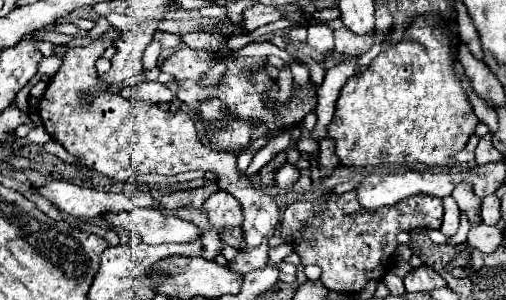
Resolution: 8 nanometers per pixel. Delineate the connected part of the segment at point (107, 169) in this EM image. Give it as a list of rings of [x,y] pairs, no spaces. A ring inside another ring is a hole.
[[[112,27],[100,37],[100,41],[88,47],[74,47],[66,53],[62,67],[50,77],[46,91],[38,101],[38,115],[44,129],[82,165],[112,179],[128,181],[132,175],[146,173],[178,175],[198,169],[212,171],[218,177],[220,189],[232,193],[244,209],[244,247],[230,263],[232,271],[246,273],[264,267],[268,263],[268,239],[274,235],[276,223],[280,221],[274,197],[252,185],[250,179],[236,169],[236,153],[202,145],[196,125],[188,113],[162,113],[158,107],[130,101],[118,91],[110,91],[110,87],[100,83],[96,61],[102,57],[108,45],[118,40],[119,35],[120,32]],[[82,95],[88,97],[82,99]]]

